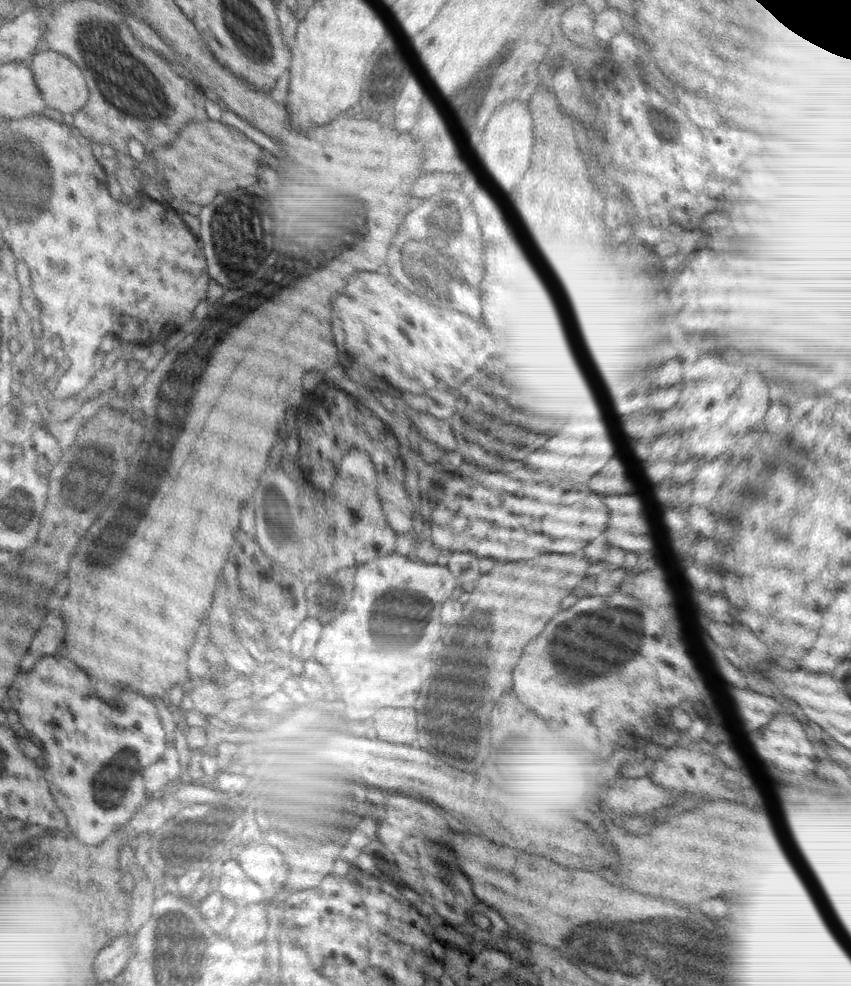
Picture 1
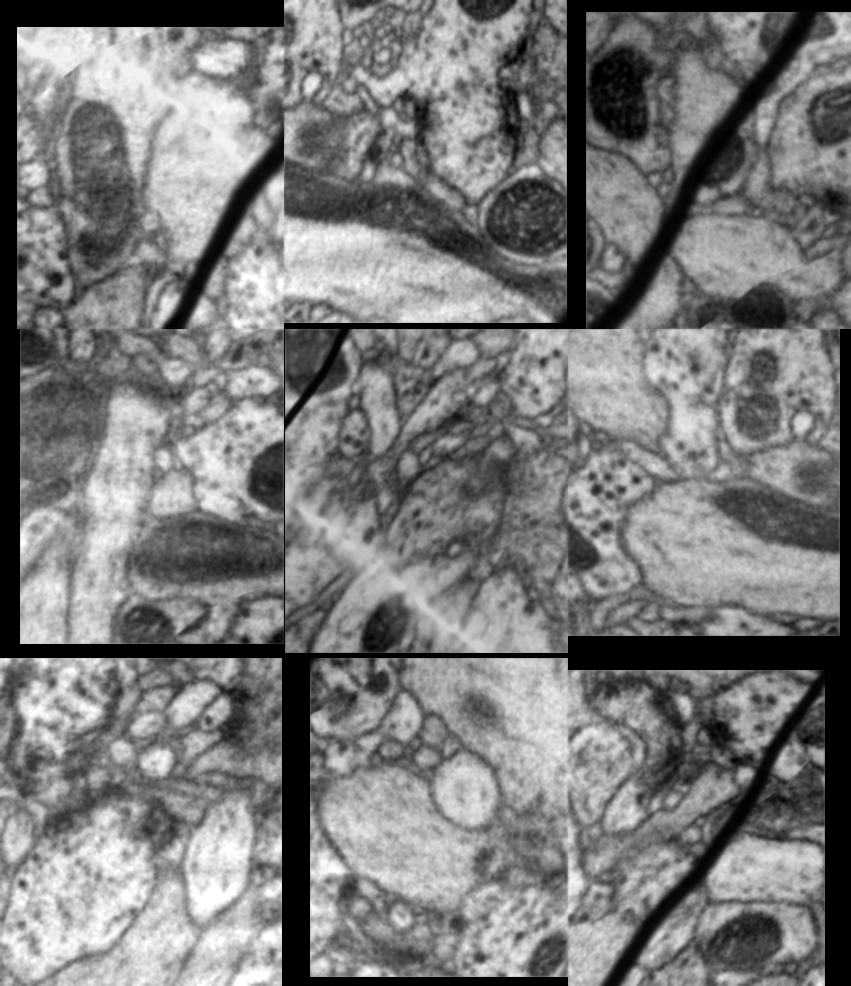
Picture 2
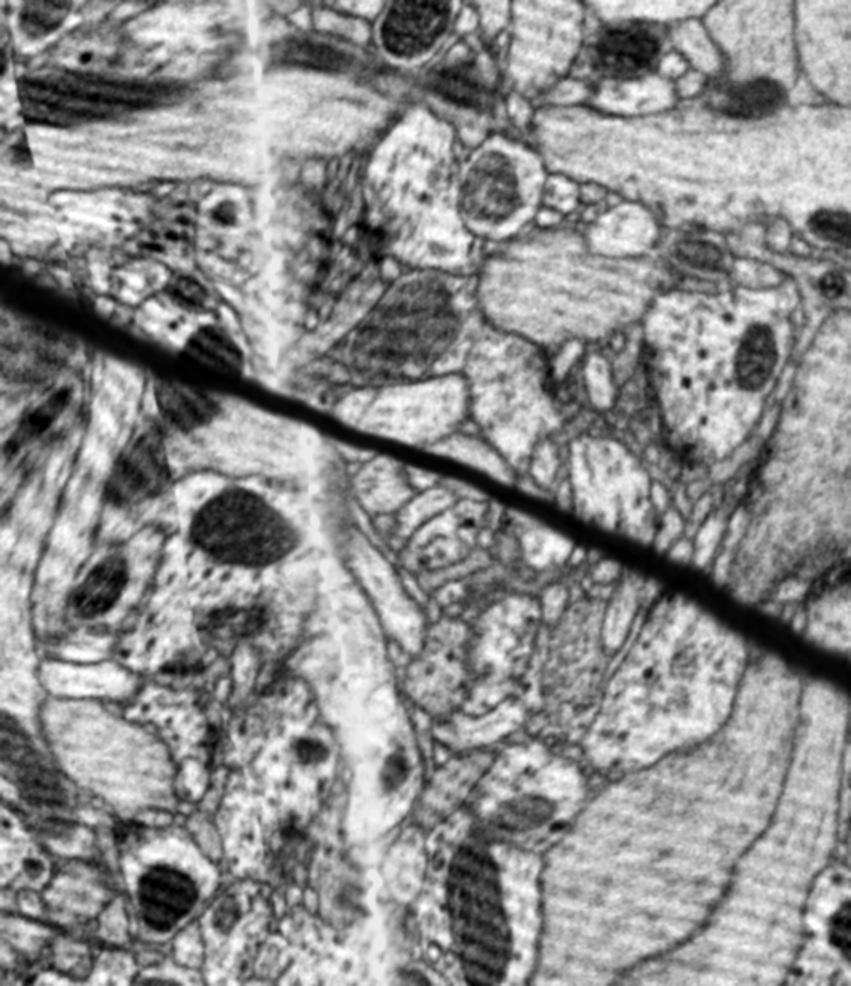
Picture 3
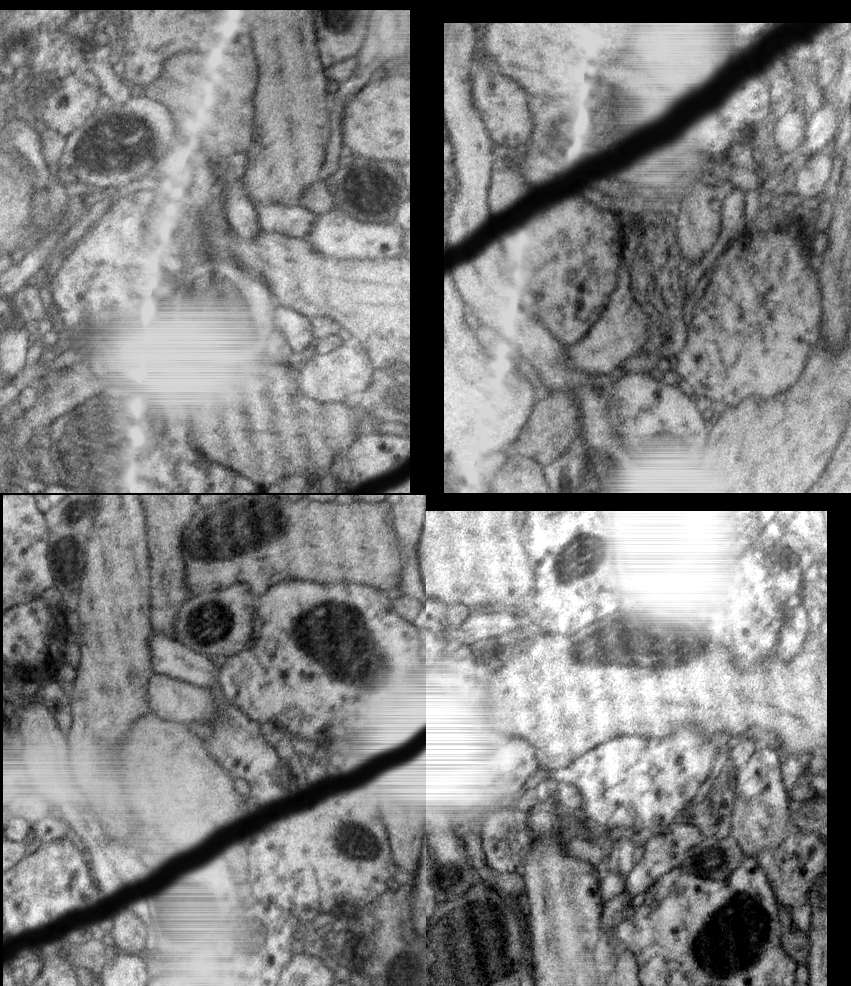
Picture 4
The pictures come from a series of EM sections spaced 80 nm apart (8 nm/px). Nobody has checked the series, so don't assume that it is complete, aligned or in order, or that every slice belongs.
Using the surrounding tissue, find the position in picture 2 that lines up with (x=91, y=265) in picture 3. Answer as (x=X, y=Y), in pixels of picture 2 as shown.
(x=205, y=357)

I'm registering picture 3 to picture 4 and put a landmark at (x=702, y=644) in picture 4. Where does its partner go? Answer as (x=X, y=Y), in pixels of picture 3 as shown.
(x=112, y=93)

